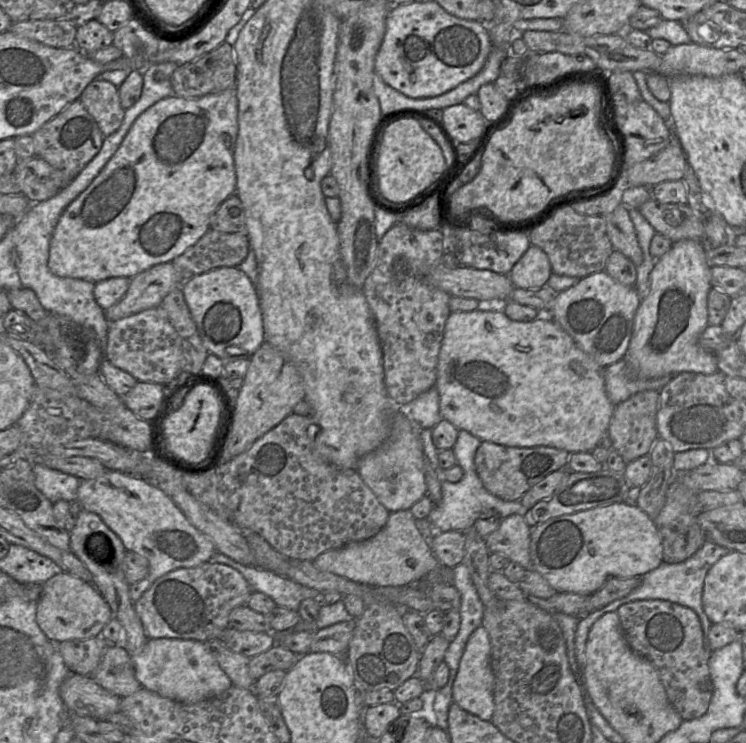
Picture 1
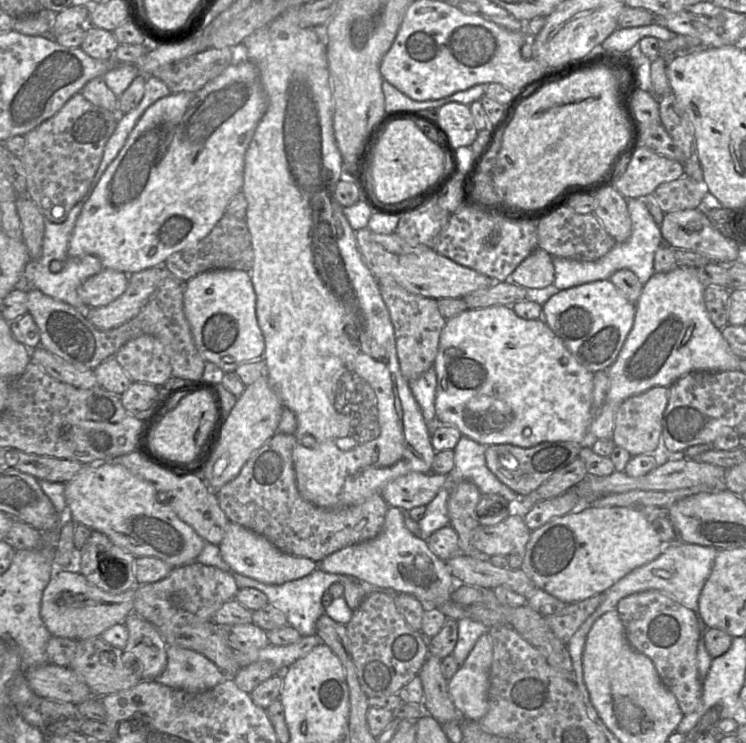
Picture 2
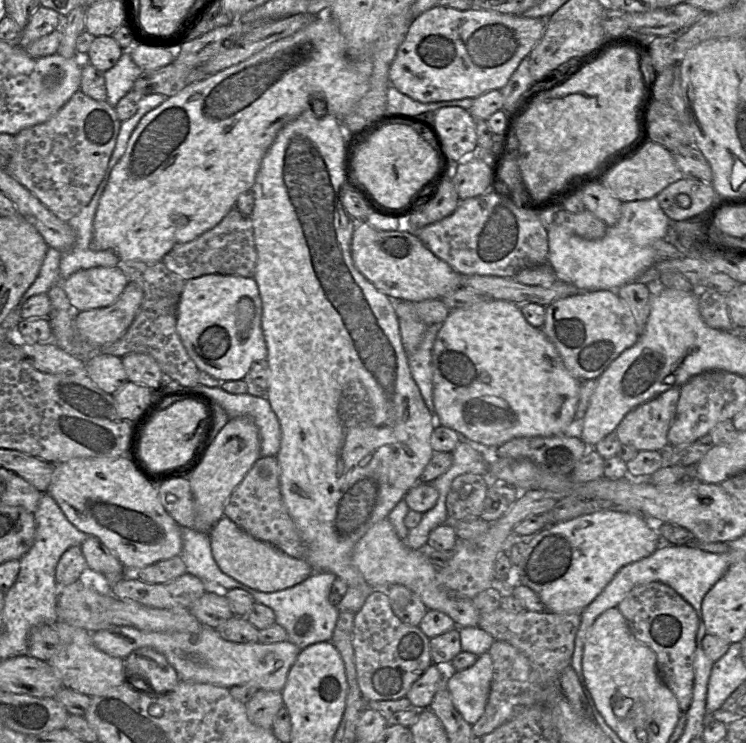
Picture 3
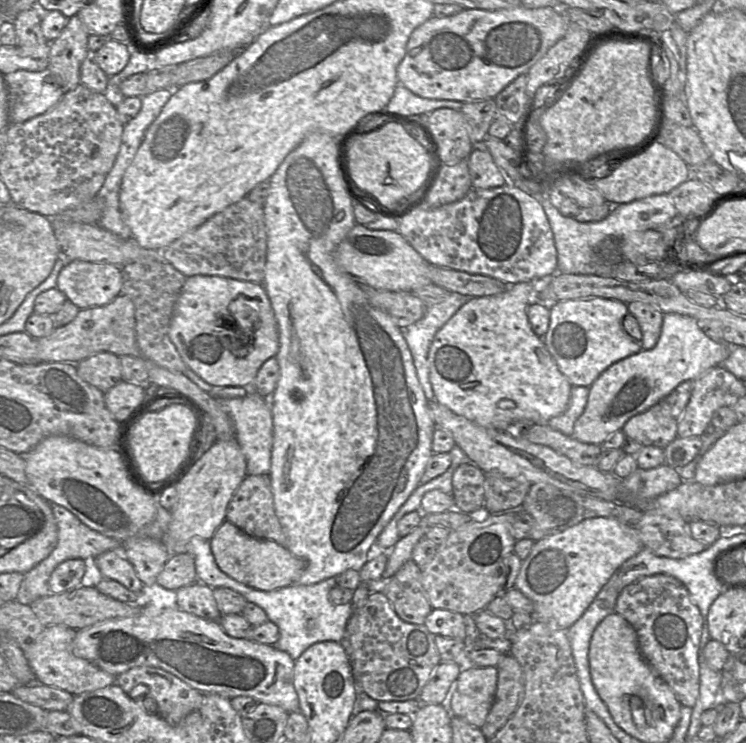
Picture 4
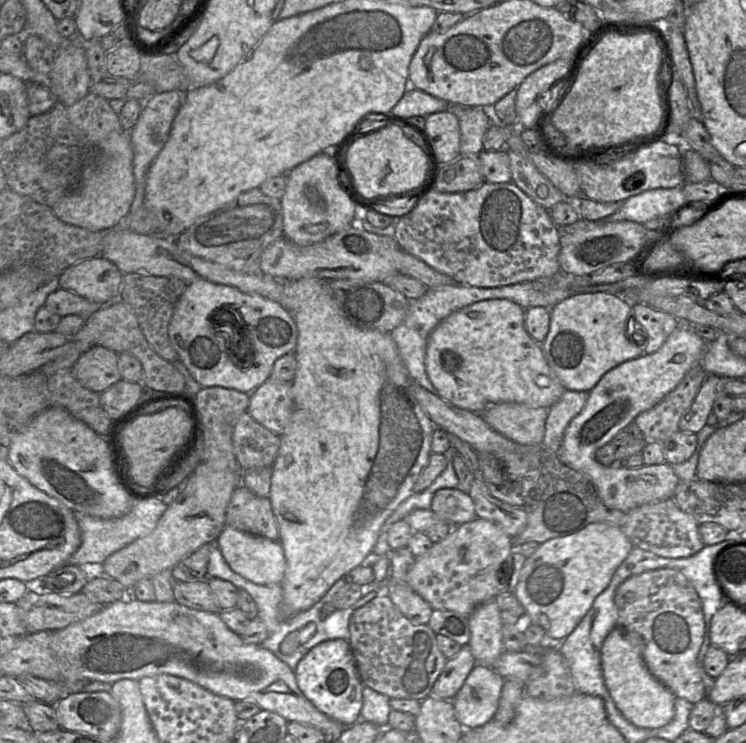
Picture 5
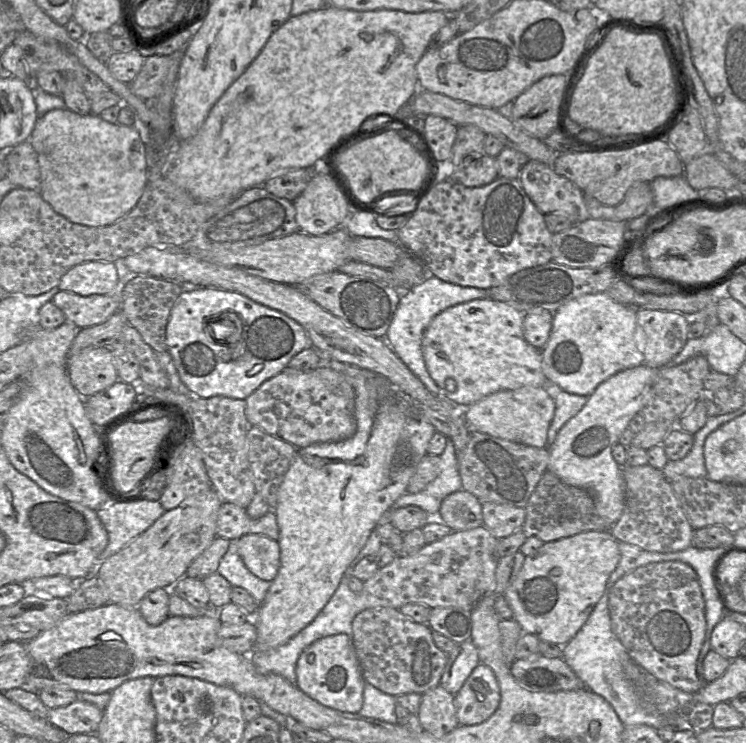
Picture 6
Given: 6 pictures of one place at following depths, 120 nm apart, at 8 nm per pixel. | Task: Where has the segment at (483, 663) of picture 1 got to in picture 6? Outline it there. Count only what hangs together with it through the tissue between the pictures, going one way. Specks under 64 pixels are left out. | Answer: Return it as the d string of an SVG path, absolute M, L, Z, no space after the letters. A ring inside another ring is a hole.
M479 663L454 696L459 725L472 726L486 721L500 704L500 689L493 671Z

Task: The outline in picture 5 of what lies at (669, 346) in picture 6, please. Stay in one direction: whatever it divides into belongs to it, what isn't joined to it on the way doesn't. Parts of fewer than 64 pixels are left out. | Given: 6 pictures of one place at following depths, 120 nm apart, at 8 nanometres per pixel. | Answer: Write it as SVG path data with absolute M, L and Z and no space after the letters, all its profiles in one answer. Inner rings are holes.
M643 303L633 305L631 318L635 320L633 332L637 329L640 332L639 340L645 354L656 352L680 324L671 314Z

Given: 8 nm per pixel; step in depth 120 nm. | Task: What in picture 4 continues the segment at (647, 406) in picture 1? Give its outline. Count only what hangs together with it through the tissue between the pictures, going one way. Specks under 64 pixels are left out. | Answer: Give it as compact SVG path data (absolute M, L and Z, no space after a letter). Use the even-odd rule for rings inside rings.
M694 381L679 384L658 403L631 417L621 431L642 446L665 448L677 437L677 426L690 399Z

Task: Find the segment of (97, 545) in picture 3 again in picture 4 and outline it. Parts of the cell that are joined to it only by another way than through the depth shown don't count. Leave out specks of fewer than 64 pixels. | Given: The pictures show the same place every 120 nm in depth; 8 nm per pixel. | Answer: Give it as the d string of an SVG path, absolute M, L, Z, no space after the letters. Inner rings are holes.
M106 551L98 555L95 564L103 578L115 580L133 592L140 592L144 587L133 565L118 551Z

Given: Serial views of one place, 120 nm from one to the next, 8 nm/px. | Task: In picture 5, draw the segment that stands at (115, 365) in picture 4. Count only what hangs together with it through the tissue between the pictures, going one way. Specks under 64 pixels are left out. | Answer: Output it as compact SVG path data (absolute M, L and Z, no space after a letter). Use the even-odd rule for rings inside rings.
M93 346L78 358L71 372L83 387L100 394L122 379L118 355L103 346Z

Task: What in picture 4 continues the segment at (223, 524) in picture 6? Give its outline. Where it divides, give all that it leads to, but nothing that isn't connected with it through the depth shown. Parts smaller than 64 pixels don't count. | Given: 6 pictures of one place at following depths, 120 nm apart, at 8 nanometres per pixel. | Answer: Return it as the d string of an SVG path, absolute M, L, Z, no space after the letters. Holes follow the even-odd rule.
M269 474L246 475L228 504L226 520L233 523L247 535L259 539L273 540L286 547L286 536L274 509Z

